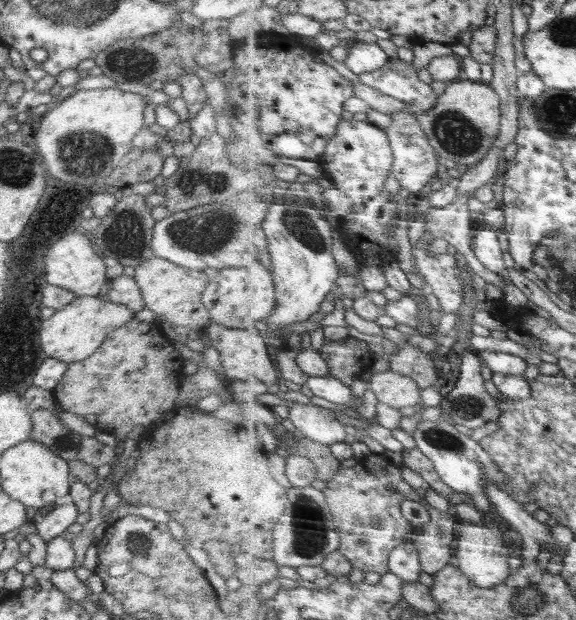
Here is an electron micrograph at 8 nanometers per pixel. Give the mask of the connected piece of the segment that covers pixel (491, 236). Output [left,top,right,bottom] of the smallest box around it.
[474,224,506,274]

